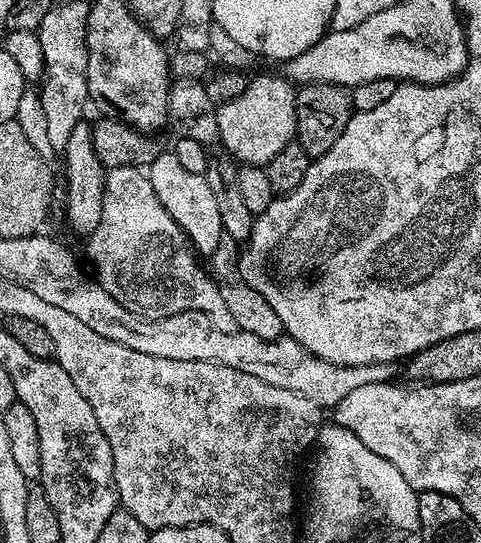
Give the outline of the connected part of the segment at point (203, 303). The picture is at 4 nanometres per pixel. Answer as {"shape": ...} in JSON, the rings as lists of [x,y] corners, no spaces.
{"shape":[[[107,169],[102,218],[87,240],[88,256],[92,259],[93,266],[96,267],[95,279],[104,287],[106,294],[122,302],[126,310],[147,320],[170,318],[170,314],[179,312],[204,312],[221,332],[237,331],[234,314],[230,314],[226,302],[222,302],[219,284],[206,271],[205,265],[203,268],[199,264],[201,261],[188,237],[184,235],[178,222],[170,218],[162,202],[158,202],[158,194],[154,194],[154,186],[141,169]]]}

